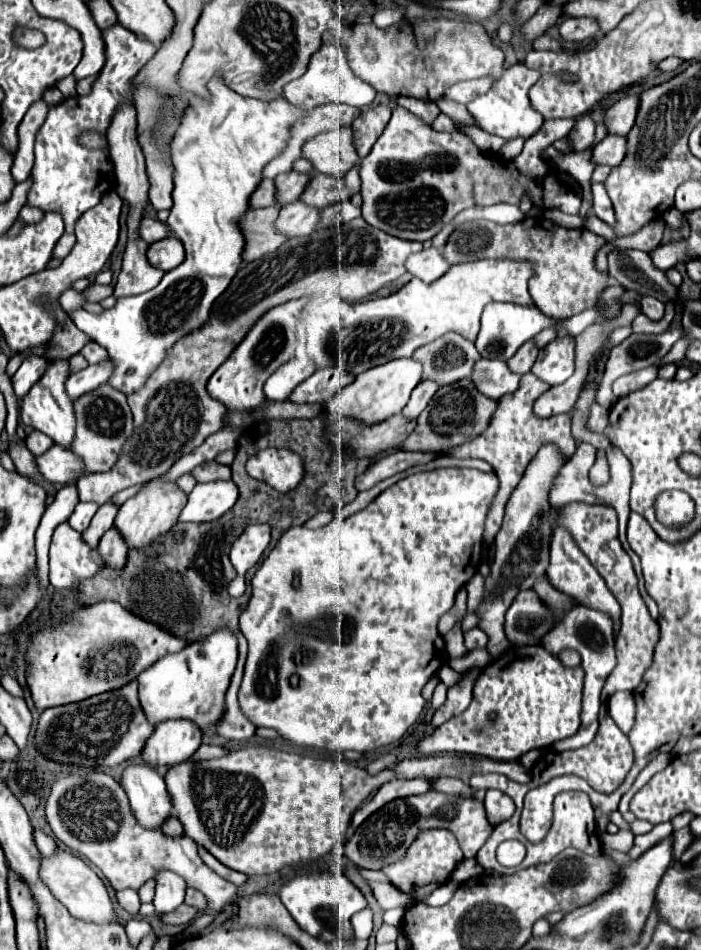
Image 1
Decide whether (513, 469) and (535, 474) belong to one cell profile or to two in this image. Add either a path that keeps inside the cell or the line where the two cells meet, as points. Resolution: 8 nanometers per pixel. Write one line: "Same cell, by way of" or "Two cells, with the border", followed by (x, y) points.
Two cells, with the border (502, 523), (506, 514), (506, 505), (514, 489), (520, 483), (526, 467), (541, 449), (541, 446), (549, 442), (555, 443), (567, 458)

